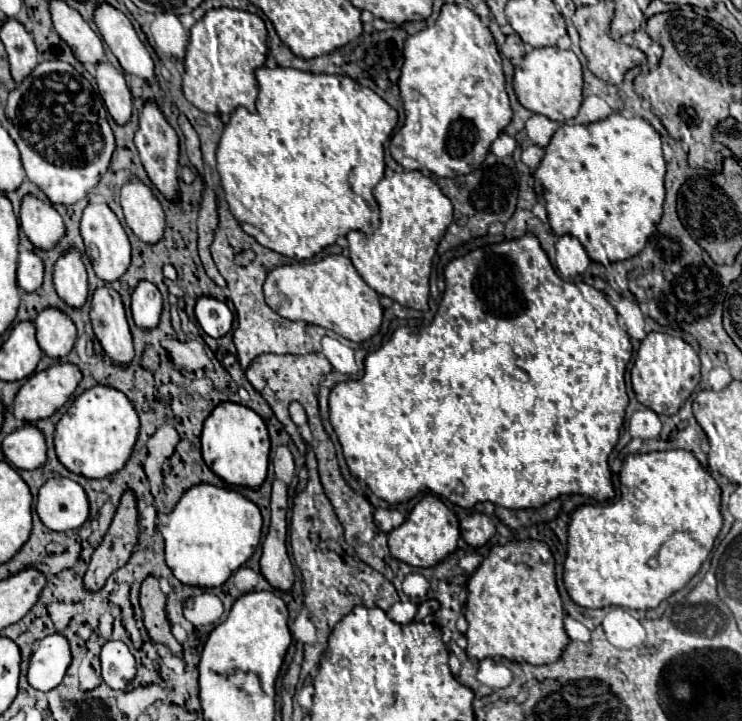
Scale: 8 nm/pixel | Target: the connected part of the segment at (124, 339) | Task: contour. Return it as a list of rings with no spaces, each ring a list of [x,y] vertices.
[[[99,288],[91,298],[93,332],[111,364],[127,366],[133,360],[133,340],[121,296],[113,288]]]

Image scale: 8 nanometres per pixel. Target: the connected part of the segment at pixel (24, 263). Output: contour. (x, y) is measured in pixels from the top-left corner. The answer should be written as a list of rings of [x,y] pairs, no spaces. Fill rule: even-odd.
[[[21,250],[17,264],[17,284],[25,292],[35,292],[43,284],[43,264],[35,252]]]

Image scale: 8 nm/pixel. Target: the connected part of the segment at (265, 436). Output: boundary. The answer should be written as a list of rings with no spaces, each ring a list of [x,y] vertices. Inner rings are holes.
[[[233,402],[219,404],[203,424],[201,444],[205,464],[229,486],[247,486],[251,490],[259,490],[259,486],[265,482],[271,442],[265,422],[251,408]]]

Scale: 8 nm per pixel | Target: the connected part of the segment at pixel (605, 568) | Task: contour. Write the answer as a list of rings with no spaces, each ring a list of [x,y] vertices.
[[[687,450],[629,454],[619,472],[621,498],[611,504],[579,506],[569,522],[563,582],[571,600],[583,608],[621,606],[631,610],[657,608],[661,600],[681,590],[709,556],[721,530],[721,490],[713,476]]]

